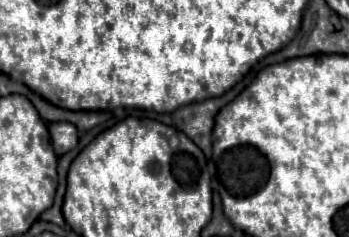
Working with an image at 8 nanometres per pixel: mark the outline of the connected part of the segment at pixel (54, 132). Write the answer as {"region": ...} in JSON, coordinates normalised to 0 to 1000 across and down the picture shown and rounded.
{"region":[[[189,511],[143,519],[138,544],[143,544],[143,578],[149,578],[149,612],[155,612],[160,654],[183,654],[218,620],[223,553],[206,519],[189,519]]]}

